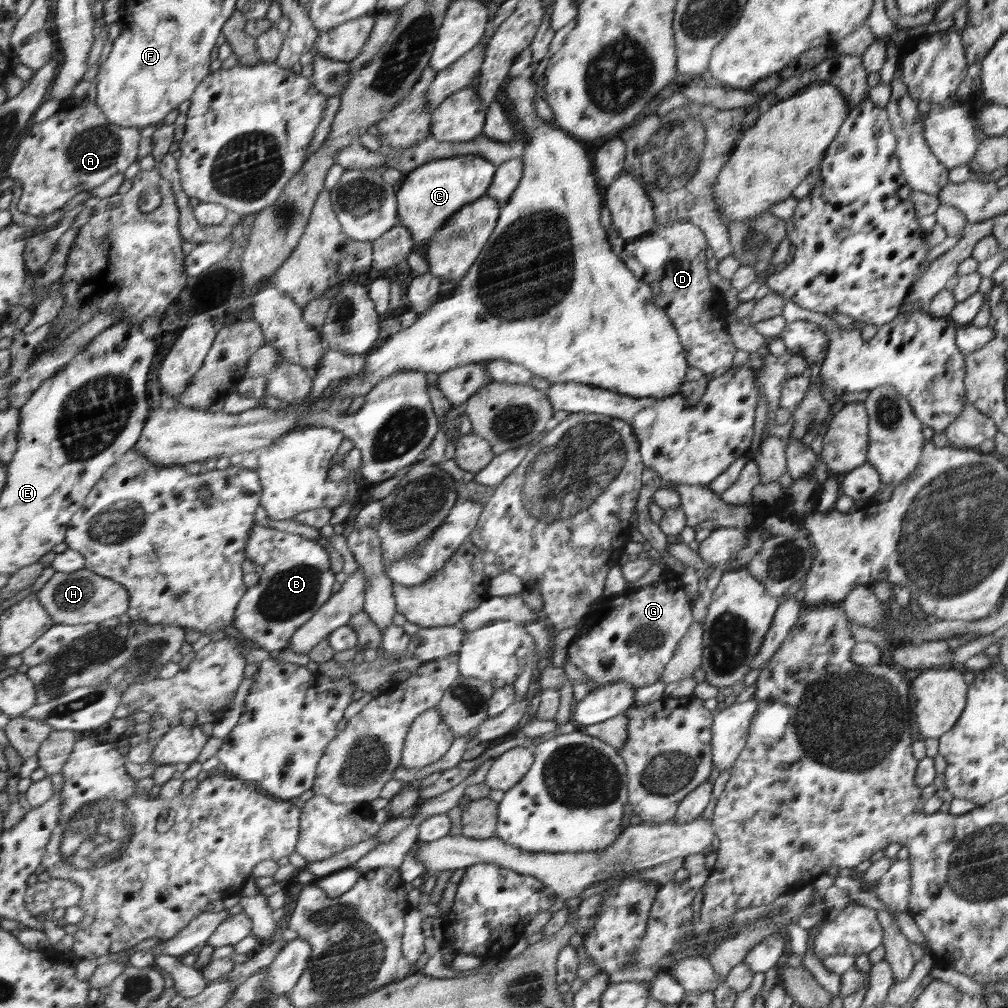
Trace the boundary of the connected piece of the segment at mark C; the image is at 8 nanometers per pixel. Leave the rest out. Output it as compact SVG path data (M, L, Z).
M466 154L430 160L410 173L403 176L399 185L399 215L400 222L412 235L419 247L428 243L431 236L440 230L446 220L462 206L482 199L491 187L497 172L494 162L482 158L480 154Z

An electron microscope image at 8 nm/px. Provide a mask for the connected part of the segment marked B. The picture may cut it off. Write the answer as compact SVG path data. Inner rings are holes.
M258 524L252 528L250 542L247 544L247 558L256 564L258 583L247 588L247 593L239 601L236 620L233 624L244 637L268 652L283 651L290 646L290 638L303 624L310 622L319 612L319 608L332 596L334 572L331 570L330 554L316 540L302 538L300 534L280 532L272 528L264 528Z

